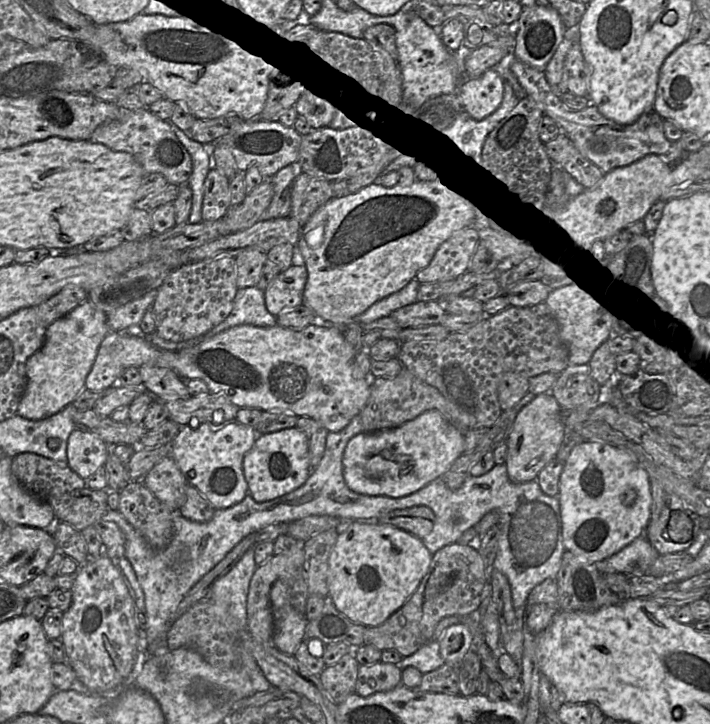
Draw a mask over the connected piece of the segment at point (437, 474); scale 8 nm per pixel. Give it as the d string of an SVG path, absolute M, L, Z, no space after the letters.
M435 409L426 411L397 428L359 433L349 440L343 454L344 481L350 490L359 494L392 498L410 495L433 480L444 478L454 461L464 454L463 433Z

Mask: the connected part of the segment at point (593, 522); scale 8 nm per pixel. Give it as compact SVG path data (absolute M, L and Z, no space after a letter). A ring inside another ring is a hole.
M586 440L571 450L560 476L558 499L564 546L590 563L609 558L634 539L643 536L651 519L653 499L649 473L632 452L607 442ZM631 489L636 491L637 499L633 505L626 505L624 497Z

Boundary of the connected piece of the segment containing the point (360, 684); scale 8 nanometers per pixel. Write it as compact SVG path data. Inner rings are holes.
M376 662L359 665L355 691L362 697L389 691L401 684L401 670L396 664Z

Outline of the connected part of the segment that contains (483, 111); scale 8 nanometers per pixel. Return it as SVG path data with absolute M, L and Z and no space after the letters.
M494 69L486 70L477 78L467 78L459 84L458 96L473 119L480 121L491 115L501 104L504 80Z

